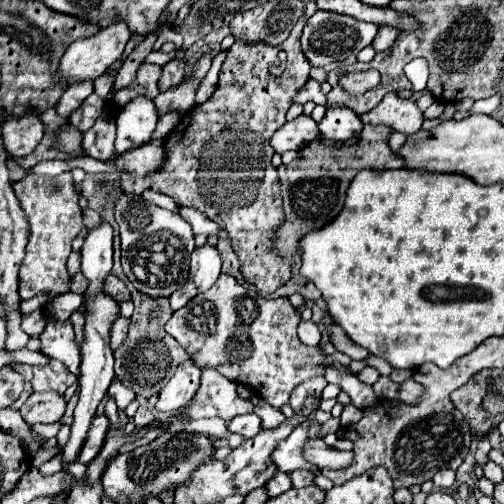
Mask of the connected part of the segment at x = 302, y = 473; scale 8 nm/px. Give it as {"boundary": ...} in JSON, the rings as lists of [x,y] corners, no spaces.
{"boundary":[[[294,470],[294,472],[290,472],[290,478],[292,478],[294,488],[304,488],[304,486],[310,486],[314,482],[314,472],[310,472],[310,470]]]}

